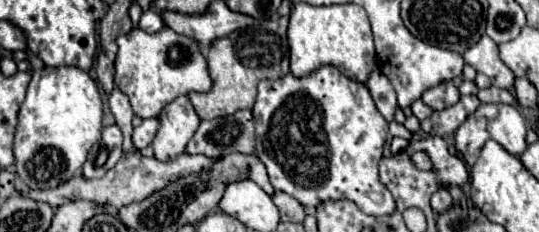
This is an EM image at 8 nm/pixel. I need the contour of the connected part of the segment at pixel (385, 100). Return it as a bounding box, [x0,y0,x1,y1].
[366,69,398,121]

